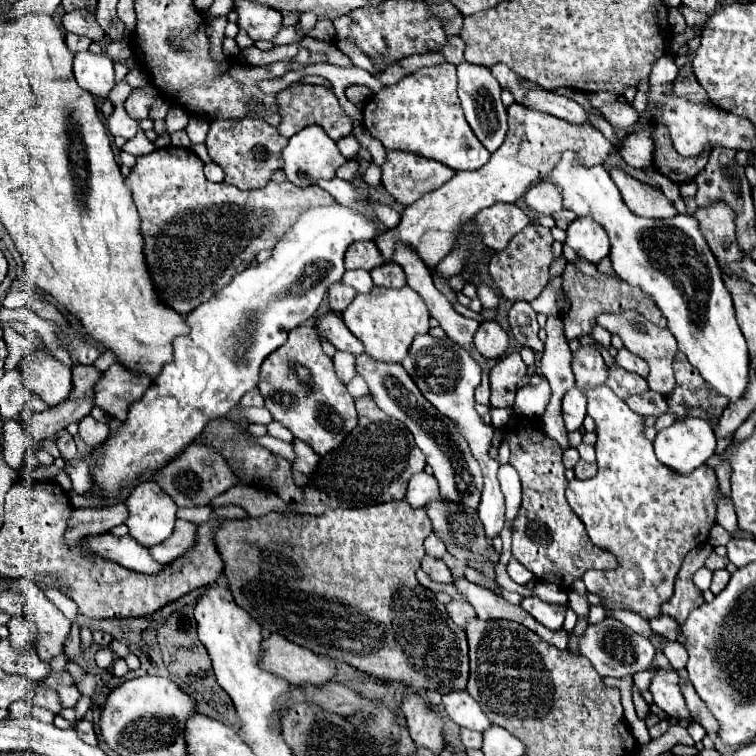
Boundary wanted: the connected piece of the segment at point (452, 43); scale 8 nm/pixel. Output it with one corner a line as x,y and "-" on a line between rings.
450,36
448,44
442,48
442,54
450,64
464,62
464,40
460,36

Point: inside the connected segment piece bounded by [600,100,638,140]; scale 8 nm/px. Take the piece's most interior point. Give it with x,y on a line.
621,115

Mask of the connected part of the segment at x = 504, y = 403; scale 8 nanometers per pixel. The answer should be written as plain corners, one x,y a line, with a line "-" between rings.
518,352
504,356
490,370
490,406
492,408
512,408
518,382
526,376
526,364

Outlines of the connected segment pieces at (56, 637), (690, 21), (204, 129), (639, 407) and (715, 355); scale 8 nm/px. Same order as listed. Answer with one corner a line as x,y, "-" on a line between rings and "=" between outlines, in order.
26,578
12,582
10,590
26,596
24,618
36,626
36,652
42,662
64,654
64,642
70,638
72,622
=
680,5
679,8
685,17
687,26
698,28
697,34
700,35
708,21
708,15
693,11
692,9
683,5
=
191,116
185,128
193,144
204,143
210,128
210,122
202,117
=
646,390
644,394
636,394
636,396
630,396
626,400
626,404
630,406
632,412
640,412
640,416
648,418
648,416
662,416
668,412
668,406
666,406
666,400
662,394
658,392
652,392
652,390
=
564,152
564,158
560,158
560,164
544,178
552,180
562,188
564,196
564,208
576,212
578,216
590,216
596,220
610,238
610,262
618,278
628,282
630,286
638,286
654,304
660,308
660,312
668,320
668,330
674,334
678,342
678,350
686,354
688,362
702,374
706,382
710,382
720,394
730,398
730,402
738,400
748,386
748,348
746,340
738,328
738,322
734,318
732,298
724,286
722,272
718,268
718,262
710,248
706,246
706,264
704,264
704,236
698,232
698,220
688,214
678,214
674,218
666,220
652,220
652,218
638,218
628,210
624,204
618,188
614,186
610,174
604,170
604,166
592,166
586,168
582,164
574,162
574,152

